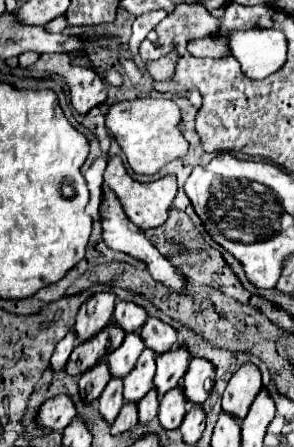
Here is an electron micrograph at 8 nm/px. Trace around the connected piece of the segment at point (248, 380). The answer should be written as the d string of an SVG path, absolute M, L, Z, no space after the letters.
M252 362L242 364L226 384L226 390L222 394L222 408L242 420L260 388L262 388L260 370Z

